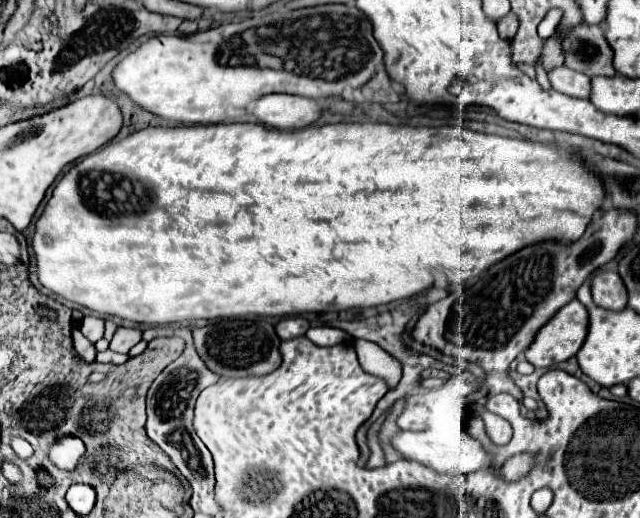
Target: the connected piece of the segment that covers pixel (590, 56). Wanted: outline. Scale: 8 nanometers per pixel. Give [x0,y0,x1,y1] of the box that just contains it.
[564,23,616,77]

